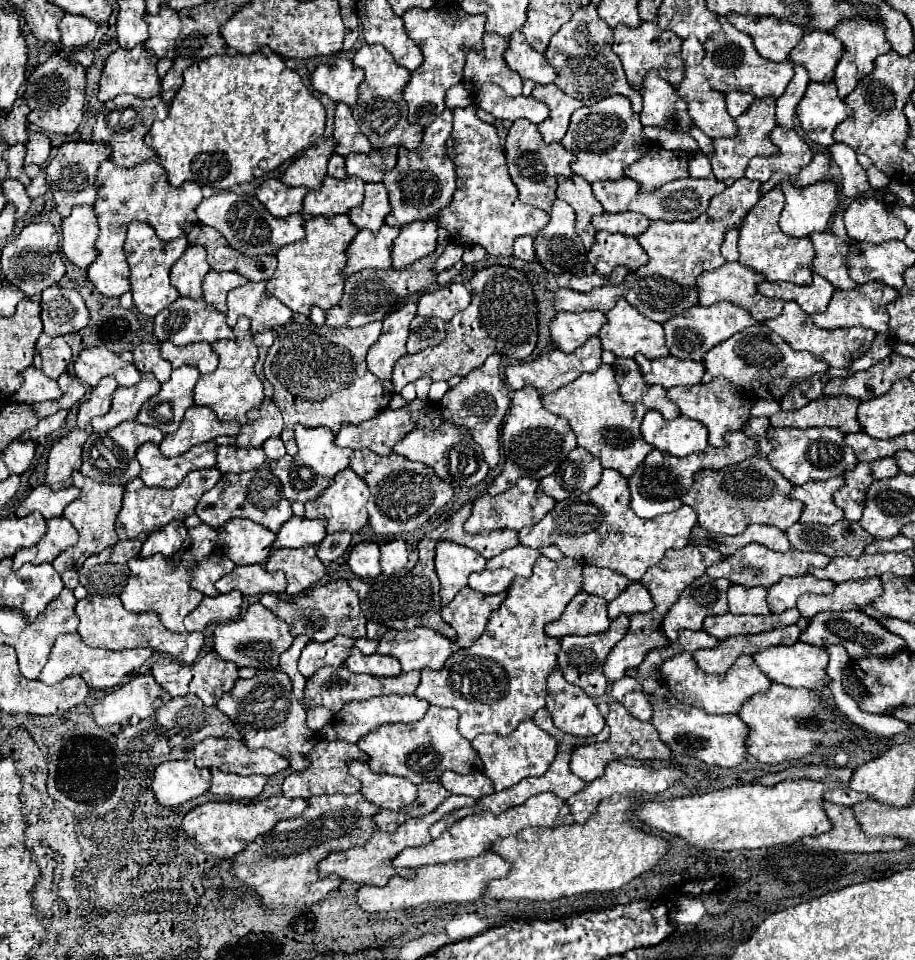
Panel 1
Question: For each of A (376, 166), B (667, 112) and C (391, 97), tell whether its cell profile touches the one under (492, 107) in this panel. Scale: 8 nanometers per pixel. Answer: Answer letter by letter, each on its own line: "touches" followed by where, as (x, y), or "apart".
A: apart
B: apart
C: apart

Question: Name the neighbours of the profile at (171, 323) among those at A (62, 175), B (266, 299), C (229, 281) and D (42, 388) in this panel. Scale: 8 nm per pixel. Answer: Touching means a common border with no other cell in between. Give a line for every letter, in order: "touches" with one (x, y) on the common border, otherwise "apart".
A: apart
B: touches (226, 321)
C: touches (213, 307)
D: apart

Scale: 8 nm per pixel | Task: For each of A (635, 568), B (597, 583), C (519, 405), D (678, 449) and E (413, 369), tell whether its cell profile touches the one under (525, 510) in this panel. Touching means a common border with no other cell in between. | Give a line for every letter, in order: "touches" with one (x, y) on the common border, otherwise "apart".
A: touches (540, 520)
B: apart
C: touches (513, 485)
D: apart
E: apart

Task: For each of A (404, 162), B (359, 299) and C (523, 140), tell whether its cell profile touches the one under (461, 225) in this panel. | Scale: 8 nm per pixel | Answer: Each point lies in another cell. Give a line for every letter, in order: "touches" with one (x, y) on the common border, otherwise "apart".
A: touches (453, 163)
B: touches (447, 232)
C: touches (517, 187)

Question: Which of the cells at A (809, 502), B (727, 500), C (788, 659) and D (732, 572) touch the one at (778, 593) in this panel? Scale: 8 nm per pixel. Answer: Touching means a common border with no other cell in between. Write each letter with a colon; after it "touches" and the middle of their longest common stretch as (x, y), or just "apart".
A: apart
B: apart
C: apart
D: touches (785, 577)

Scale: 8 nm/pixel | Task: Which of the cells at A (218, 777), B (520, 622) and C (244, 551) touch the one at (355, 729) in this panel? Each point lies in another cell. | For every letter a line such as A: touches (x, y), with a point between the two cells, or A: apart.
A: apart
B: touches (422, 699)
C: apart

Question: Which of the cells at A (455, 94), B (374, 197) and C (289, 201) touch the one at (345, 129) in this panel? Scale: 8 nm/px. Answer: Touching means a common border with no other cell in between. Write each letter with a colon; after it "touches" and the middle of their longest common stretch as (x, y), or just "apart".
A: apart
B: apart
C: apart

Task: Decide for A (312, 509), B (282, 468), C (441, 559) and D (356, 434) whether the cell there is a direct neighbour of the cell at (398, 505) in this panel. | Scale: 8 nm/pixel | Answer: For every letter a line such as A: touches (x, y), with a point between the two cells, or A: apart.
A: touches (368, 489)
B: touches (351, 457)
C: apart
D: touches (373, 451)

